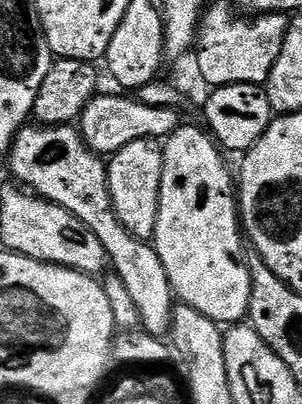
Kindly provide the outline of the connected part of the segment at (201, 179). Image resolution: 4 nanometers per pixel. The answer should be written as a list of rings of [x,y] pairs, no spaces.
[[[182,124],[163,139],[164,163],[154,245],[158,252],[158,260],[162,260],[162,268],[166,268],[173,295],[183,305],[198,308],[202,316],[210,316],[210,320],[215,322],[240,324],[247,319],[250,308],[250,268],[246,242],[242,237],[234,174],[233,171],[232,174],[228,171],[223,158],[225,155],[211,133],[201,130],[196,126]]]

